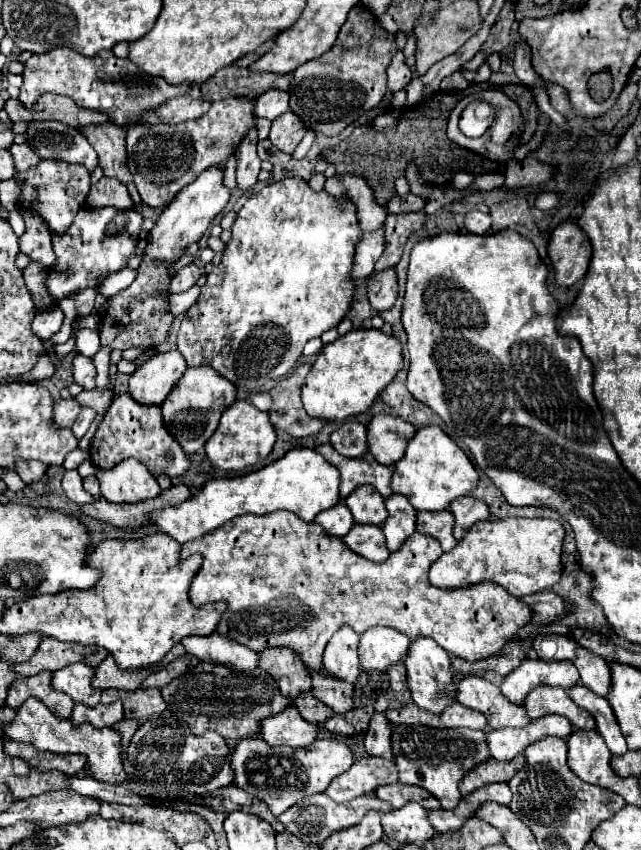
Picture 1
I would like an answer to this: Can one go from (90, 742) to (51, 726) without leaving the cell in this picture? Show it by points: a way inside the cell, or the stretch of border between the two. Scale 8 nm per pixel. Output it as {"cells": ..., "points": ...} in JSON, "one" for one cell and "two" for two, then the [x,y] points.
{"cells":"one","points":[[71,738]]}

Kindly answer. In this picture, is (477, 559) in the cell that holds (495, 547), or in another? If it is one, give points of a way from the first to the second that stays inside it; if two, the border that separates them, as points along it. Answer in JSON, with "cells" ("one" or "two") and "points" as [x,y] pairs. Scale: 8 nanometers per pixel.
{"cells":"one","points":[[483,550]]}

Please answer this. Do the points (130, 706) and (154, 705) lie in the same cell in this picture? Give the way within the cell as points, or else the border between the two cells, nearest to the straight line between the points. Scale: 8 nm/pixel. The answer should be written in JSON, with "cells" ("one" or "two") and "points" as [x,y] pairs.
{"cells":"one","points":[[142,699]]}

